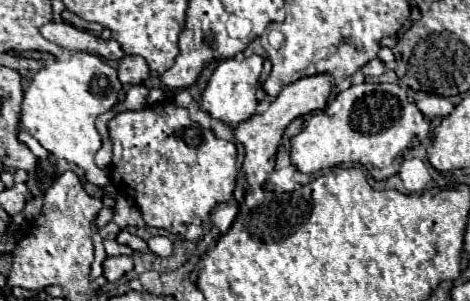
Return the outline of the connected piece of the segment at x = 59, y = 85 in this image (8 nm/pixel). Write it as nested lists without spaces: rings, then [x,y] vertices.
[[[77,51],[71,59],[55,61],[33,75],[21,105],[21,127],[49,153],[81,167],[89,183],[99,187],[111,185],[109,173],[101,171],[93,161],[95,153],[101,149],[101,135],[95,129],[95,119],[119,101],[121,89],[123,85],[117,79],[115,67],[97,55]]]

